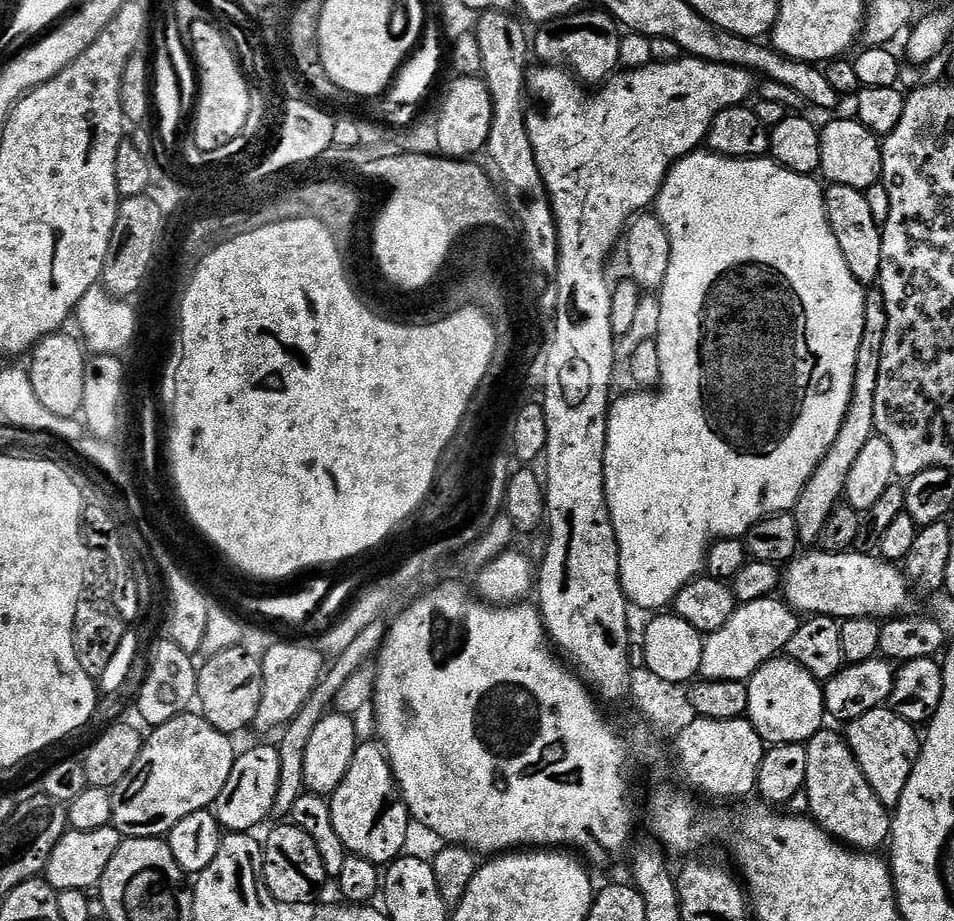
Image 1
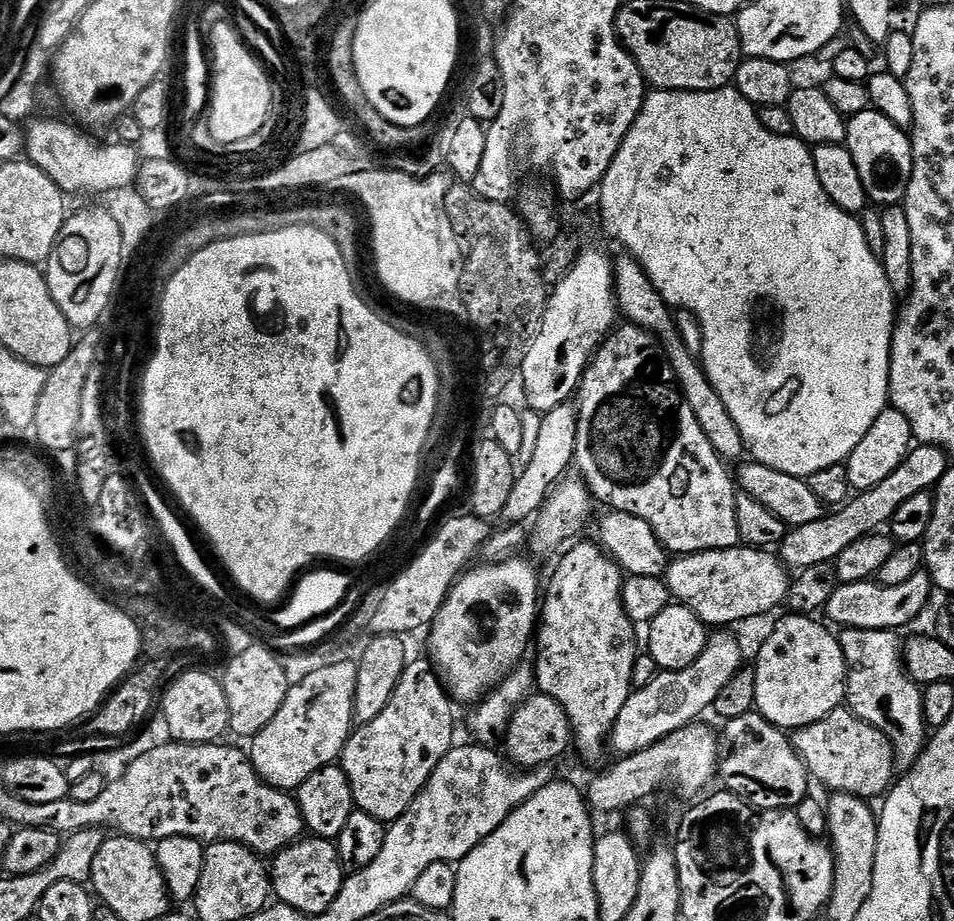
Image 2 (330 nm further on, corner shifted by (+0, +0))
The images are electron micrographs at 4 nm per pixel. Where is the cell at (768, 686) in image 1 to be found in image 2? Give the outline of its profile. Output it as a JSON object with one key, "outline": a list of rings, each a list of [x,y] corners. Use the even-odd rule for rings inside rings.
{"outline":[[[795,614],[785,615],[785,620],[780,620],[772,628],[772,633],[764,640],[764,645],[760,648],[760,653],[756,656],[754,667],[756,669],[756,685],[754,686],[754,698],[756,699],[755,711],[759,712],[762,718],[766,718],[775,728],[783,728],[785,730],[795,730],[805,728],[811,724],[816,724],[820,720],[825,720],[835,708],[841,707],[845,703],[848,695],[848,667],[846,666],[846,658],[842,654],[842,646],[840,645],[839,635],[827,623],[819,624],[819,619],[812,616],[798,616]]]}

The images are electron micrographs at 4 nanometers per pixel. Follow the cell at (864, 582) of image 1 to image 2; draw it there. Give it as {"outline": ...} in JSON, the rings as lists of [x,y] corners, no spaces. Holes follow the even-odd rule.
{"outline":[[[737,546],[713,552],[695,552],[693,556],[673,559],[669,563],[666,579],[673,601],[694,610],[702,623],[732,626],[728,624],[752,620],[763,612],[774,611],[779,604],[781,607],[788,598],[790,572],[779,555],[771,551]]]}

